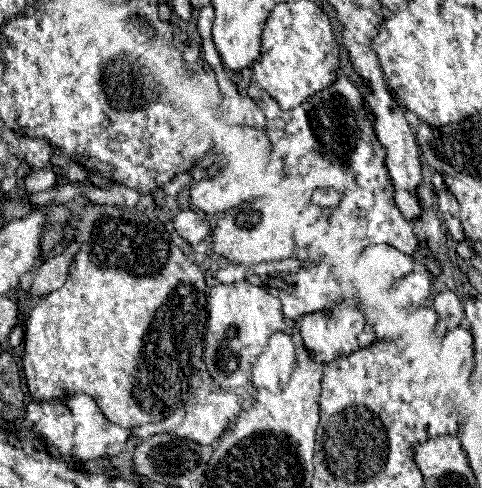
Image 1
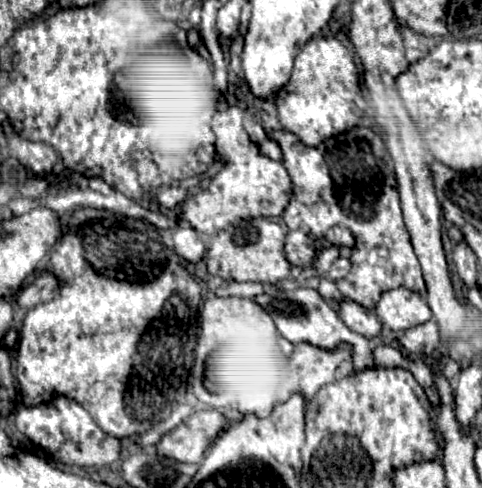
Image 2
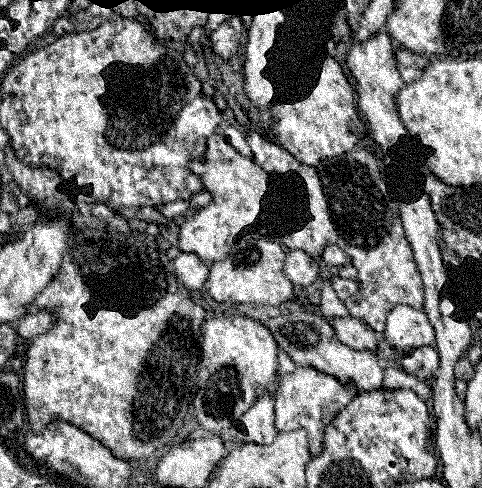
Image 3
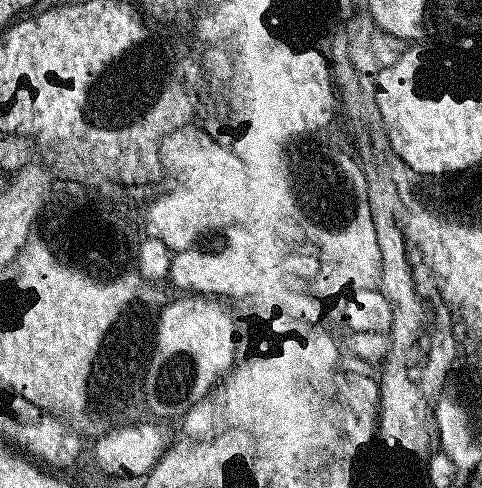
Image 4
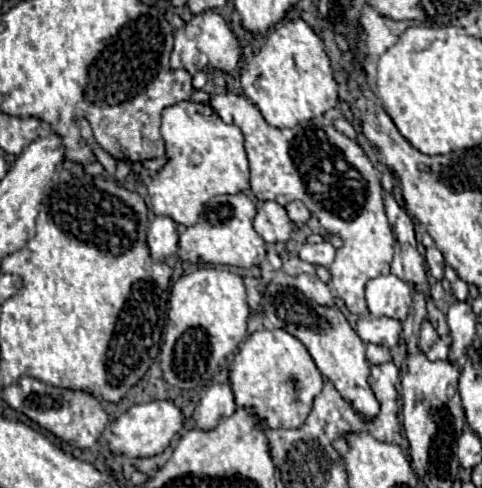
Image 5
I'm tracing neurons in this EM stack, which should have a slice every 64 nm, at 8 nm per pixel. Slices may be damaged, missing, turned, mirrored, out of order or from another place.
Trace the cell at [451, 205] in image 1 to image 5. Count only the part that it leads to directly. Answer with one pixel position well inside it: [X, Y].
[436, 264]

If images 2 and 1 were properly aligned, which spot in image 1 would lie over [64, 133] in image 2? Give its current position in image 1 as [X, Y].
[59, 125]

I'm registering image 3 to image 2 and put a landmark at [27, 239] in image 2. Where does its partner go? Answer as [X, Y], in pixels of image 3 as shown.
[29, 266]

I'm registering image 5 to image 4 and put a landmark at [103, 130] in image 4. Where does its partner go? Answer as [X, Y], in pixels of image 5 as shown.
[105, 109]

